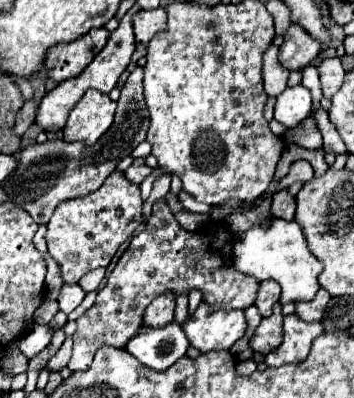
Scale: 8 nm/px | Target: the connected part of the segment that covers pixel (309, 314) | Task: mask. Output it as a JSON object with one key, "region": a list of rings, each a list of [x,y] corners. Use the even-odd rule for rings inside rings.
{"region":[[[320,289],[312,301],[298,301],[296,303],[296,315],[304,321],[320,321],[328,301],[330,301],[328,291]]]}

